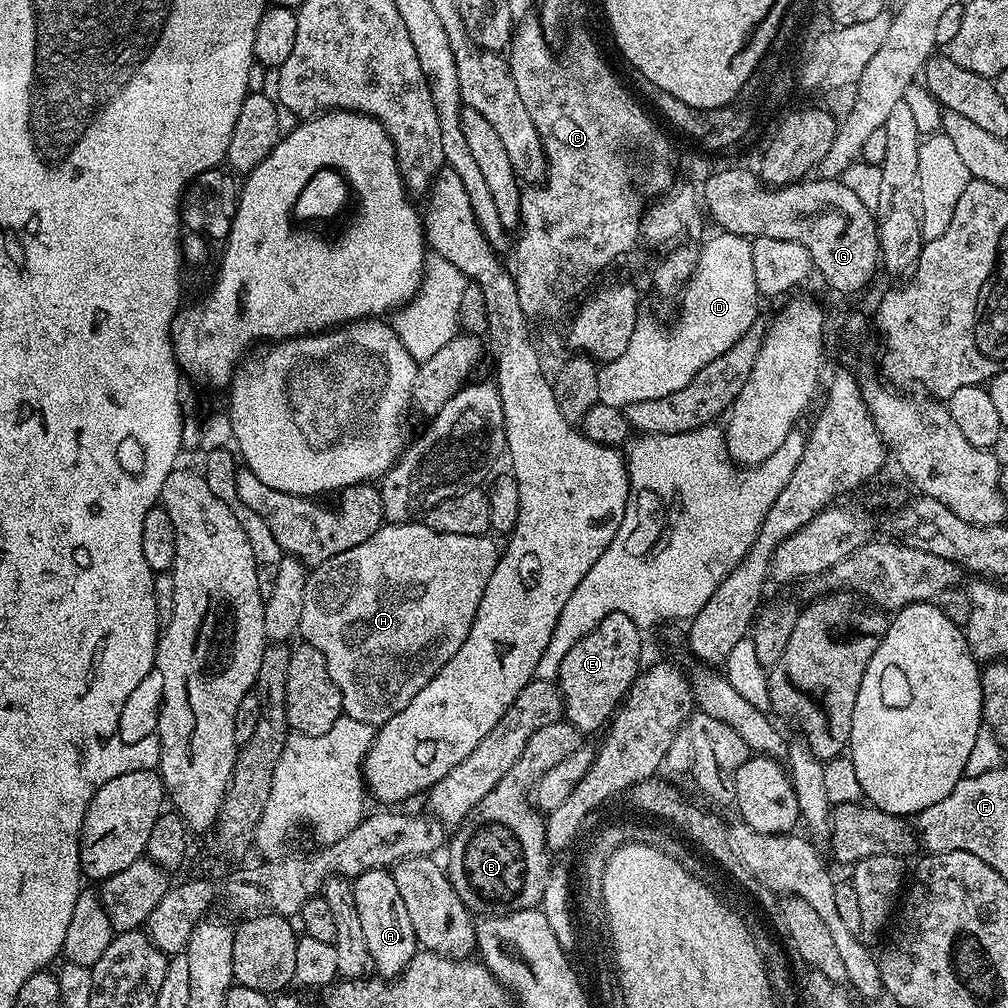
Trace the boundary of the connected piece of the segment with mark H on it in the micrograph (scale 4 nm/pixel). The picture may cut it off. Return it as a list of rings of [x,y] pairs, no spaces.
[[[422,522],[407,524],[385,523],[366,542],[353,548],[347,548],[342,554],[322,562],[308,572],[306,582],[306,598],[302,602],[302,622],[300,623],[299,639],[303,643],[314,646],[314,650],[326,658],[326,670],[330,670],[330,678],[334,678],[334,686],[342,694],[343,715],[358,718],[358,722],[366,722],[373,726],[384,724],[398,710],[406,710],[410,706],[410,698],[422,690],[458,654],[462,642],[466,642],[466,634],[470,634],[470,626],[474,626],[474,618],[478,614],[478,606],[482,602],[482,594],[486,594],[486,582],[490,582],[490,574],[494,574],[494,566],[498,559],[498,544],[491,540],[491,535],[467,536],[466,534],[442,534],[438,530],[430,530]]]

